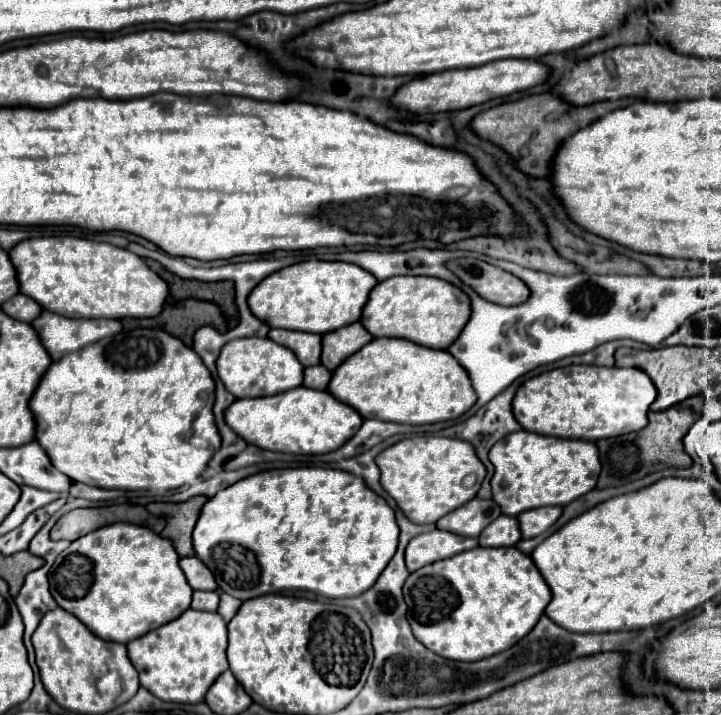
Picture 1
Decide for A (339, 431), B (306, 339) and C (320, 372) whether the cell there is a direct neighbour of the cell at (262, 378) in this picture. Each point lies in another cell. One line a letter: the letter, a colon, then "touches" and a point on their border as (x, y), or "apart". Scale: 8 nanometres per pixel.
A: touches (268, 395)
B: touches (289, 350)
C: touches (302, 376)

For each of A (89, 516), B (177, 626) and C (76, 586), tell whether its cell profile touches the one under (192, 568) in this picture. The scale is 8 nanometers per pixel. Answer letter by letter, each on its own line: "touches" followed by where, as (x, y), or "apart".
A: apart
B: apart
C: touches (184, 574)

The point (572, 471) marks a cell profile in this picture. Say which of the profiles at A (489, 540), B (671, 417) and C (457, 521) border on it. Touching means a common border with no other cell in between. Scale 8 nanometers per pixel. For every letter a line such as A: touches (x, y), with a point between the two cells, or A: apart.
A: touches (508, 515)
B: touches (600, 463)
C: touches (497, 504)

